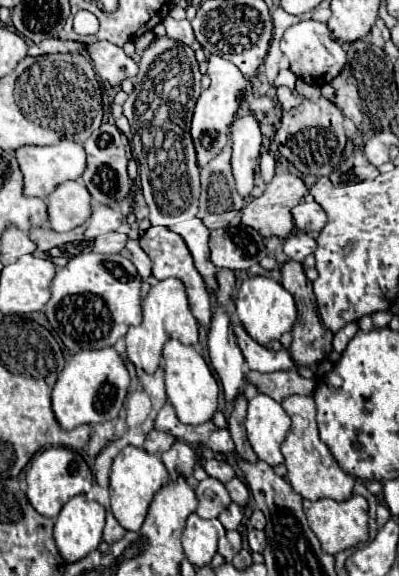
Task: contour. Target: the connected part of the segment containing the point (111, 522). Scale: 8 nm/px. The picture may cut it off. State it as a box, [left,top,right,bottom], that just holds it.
[102,511,126,545]

